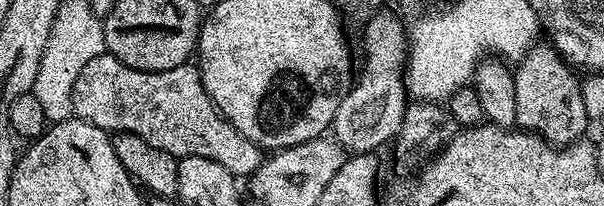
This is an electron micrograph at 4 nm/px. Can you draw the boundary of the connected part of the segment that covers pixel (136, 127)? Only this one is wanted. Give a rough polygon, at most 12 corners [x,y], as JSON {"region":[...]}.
{"region":[[87,61],[74,116],[248,177],[262,148],[196,66]]}

